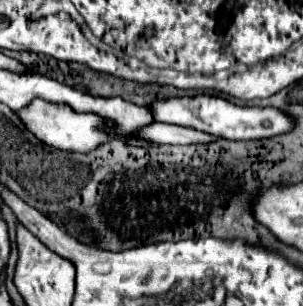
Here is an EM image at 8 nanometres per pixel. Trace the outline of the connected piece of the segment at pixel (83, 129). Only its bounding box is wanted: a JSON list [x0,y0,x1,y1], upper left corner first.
[18,101,116,151]

